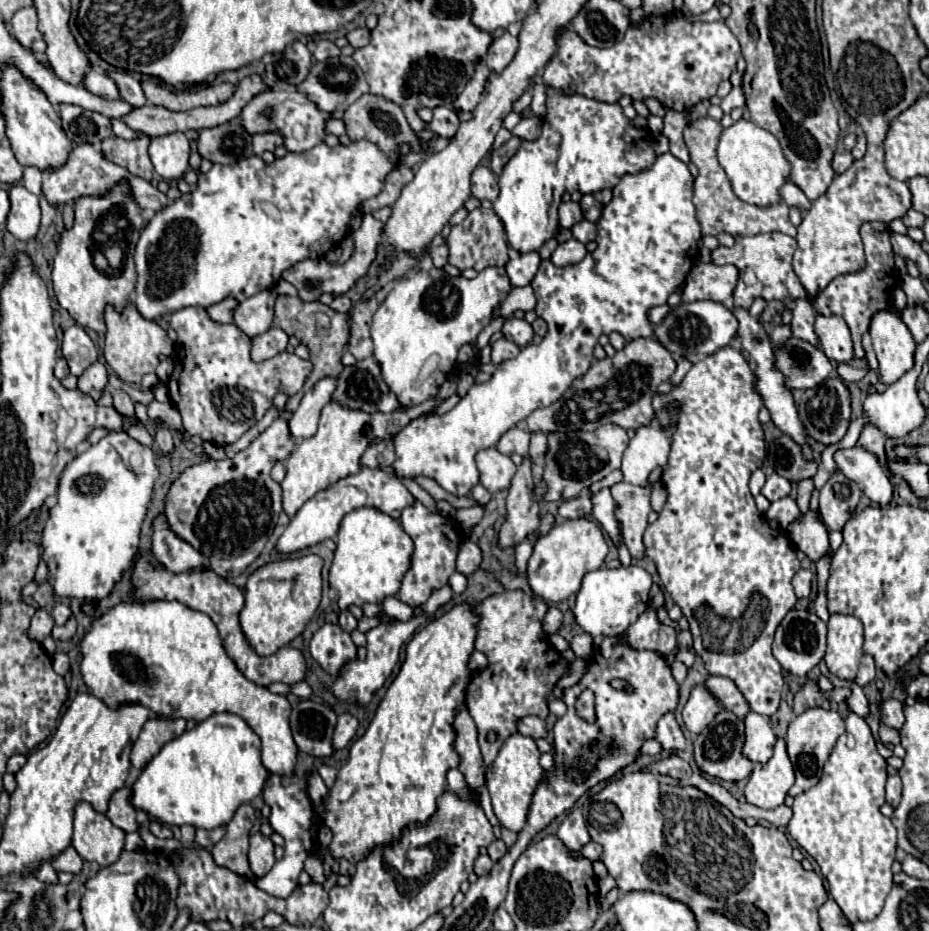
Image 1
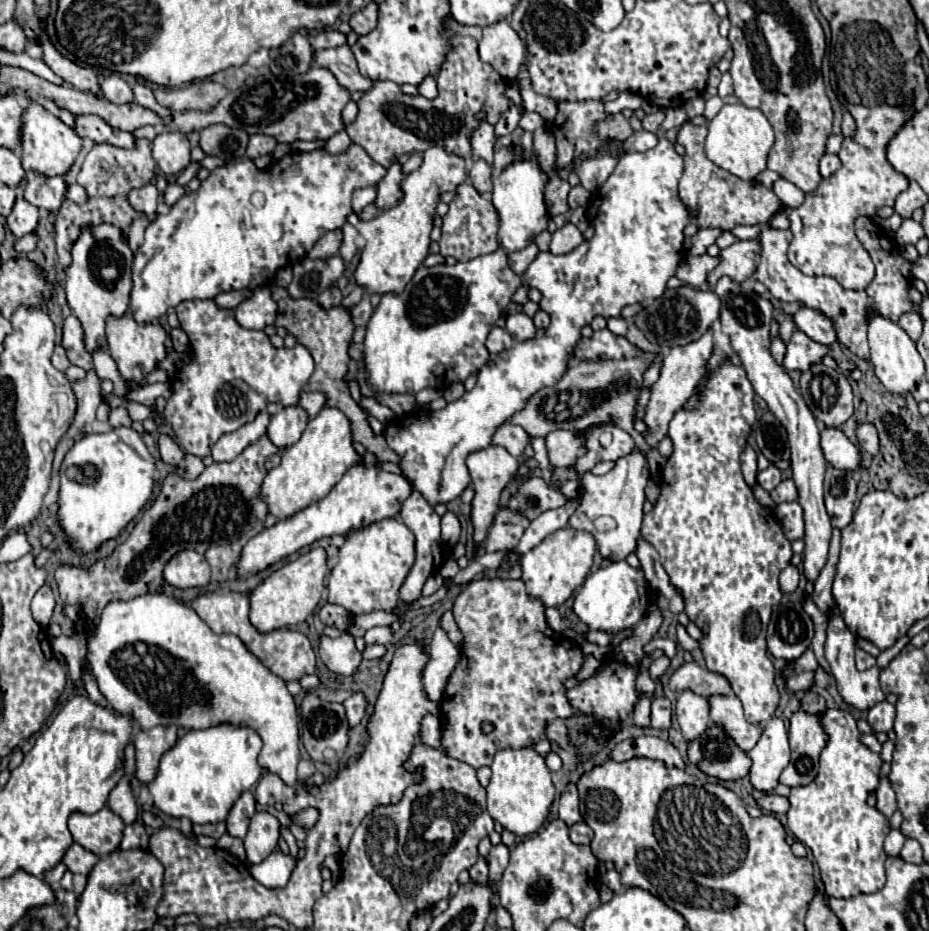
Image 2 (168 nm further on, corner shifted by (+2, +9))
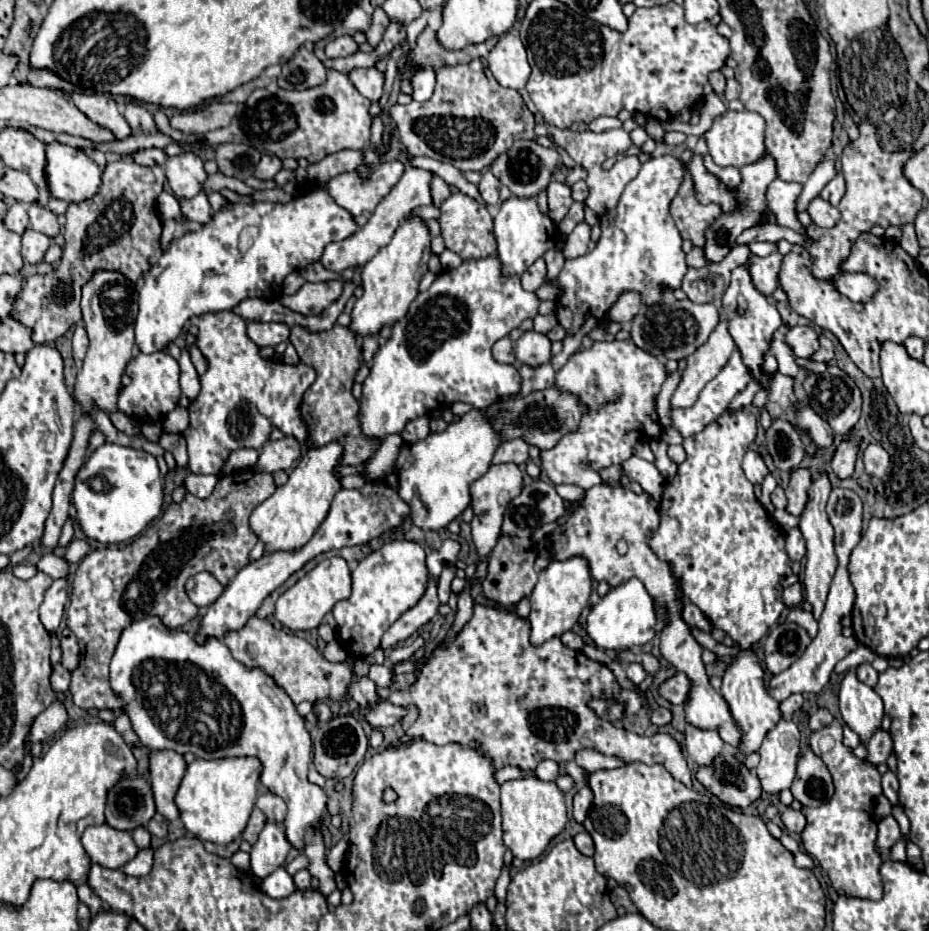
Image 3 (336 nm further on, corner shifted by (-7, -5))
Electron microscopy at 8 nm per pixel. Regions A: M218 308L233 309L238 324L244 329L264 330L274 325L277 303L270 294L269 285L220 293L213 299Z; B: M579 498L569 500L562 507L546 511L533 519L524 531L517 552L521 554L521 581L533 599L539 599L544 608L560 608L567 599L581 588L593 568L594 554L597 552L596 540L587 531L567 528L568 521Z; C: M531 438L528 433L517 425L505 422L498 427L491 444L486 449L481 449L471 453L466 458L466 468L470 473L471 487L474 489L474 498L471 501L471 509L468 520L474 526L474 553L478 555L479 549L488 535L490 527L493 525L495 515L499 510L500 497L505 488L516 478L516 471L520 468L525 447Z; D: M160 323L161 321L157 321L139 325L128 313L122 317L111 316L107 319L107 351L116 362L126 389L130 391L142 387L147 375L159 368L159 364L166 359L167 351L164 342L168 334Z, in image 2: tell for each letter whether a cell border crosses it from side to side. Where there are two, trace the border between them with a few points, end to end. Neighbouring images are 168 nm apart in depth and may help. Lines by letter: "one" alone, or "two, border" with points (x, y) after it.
A: two, border (253, 290), (244, 300), (233, 310)
B: two, border (566, 528), (559, 528), (548, 534), (538, 544), (521, 555)
C: two, border (490, 444), (503, 446), (520, 461)
D: one

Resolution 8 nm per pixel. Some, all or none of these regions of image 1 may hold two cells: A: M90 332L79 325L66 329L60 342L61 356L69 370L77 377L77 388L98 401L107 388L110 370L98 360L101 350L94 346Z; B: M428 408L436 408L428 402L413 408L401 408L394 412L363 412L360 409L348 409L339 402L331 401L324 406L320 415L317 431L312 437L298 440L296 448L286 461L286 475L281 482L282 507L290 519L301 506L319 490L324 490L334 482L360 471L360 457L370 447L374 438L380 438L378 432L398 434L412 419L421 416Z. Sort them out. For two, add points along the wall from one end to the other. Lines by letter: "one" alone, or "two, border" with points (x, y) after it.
A: two, border (98, 361), (94, 361), (77, 377)
B: one

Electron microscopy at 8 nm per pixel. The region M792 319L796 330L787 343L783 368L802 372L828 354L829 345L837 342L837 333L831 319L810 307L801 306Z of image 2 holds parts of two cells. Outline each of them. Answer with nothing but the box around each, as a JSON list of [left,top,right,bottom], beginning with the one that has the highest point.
[[792,306,837,346],[783,330,829,371]]

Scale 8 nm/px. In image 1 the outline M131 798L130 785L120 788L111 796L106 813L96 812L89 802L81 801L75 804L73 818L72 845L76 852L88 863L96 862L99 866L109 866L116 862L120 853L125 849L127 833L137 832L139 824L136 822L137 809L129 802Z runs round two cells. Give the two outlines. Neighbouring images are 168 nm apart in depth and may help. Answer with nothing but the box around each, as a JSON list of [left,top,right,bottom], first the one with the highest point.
[[105,785,139,832],[71,802,127,867]]

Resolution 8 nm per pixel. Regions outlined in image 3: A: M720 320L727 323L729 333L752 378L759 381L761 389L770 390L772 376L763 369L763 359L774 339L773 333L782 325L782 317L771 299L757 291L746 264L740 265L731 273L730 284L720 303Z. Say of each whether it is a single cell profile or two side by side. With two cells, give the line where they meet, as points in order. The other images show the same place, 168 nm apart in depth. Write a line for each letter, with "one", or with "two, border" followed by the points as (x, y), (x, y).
A: one

